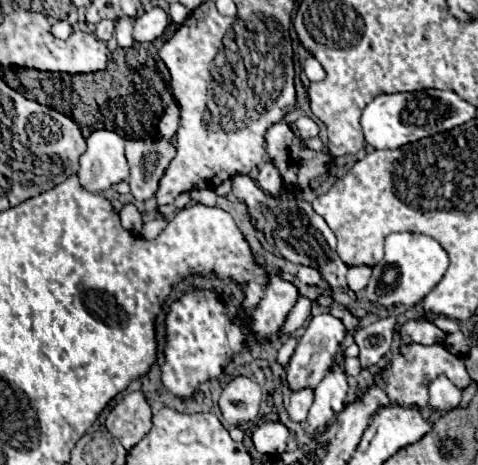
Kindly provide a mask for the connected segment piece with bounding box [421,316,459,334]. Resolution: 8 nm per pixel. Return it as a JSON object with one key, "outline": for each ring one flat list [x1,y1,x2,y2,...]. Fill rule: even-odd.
{"outline":[[423,316,421,320,433,322,433,324,439,326,445,334,451,334,451,332,457,332,457,330,459,330,459,322,455,322,453,318,447,318,447,316]]}

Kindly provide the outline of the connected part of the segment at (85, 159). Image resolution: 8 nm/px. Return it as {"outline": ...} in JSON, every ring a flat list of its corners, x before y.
{"outline":[[95,130,87,138,87,150,79,160,79,180,89,192,103,192,129,178,125,138,119,132]]}

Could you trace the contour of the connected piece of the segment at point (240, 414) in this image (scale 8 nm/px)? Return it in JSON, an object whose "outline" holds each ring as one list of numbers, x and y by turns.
{"outline":[[237,376,223,388,223,394,219,398,219,408,227,424,241,426,257,418,259,402,261,402,259,386,245,376]]}

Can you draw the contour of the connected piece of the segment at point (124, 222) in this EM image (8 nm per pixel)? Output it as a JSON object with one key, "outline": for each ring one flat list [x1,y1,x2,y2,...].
{"outline":[[125,204,121,210,121,226,131,232,131,234,139,234,143,228,143,216,137,210,135,204]]}

